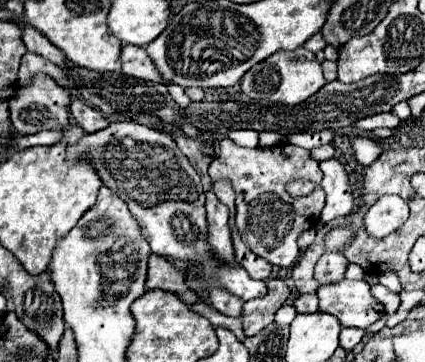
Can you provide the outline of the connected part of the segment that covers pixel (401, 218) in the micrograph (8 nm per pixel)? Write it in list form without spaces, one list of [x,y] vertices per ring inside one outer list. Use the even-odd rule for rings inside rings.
[[[397,195],[393,197],[381,197],[369,209],[364,217],[364,227],[373,237],[383,239],[383,235],[389,235],[399,229],[409,217],[407,203]]]

